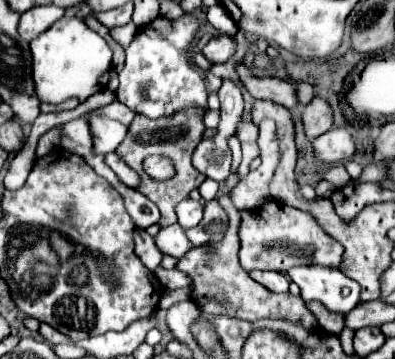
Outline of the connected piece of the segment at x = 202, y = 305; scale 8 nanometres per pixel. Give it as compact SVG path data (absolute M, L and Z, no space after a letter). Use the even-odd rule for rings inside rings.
M219 195L219 205L227 213L227 229L225 239L217 243L207 243L201 247L193 247L177 261L177 269L191 277L191 299L197 303L197 307L207 315L227 315L227 317L239 317L245 321L257 321L257 319L287 319L287 321L303 321L307 323L307 329L317 327L317 319L307 311L303 299L299 295L291 293L271 293L257 281L249 277L245 269L239 265L239 209L233 207L229 197Z

